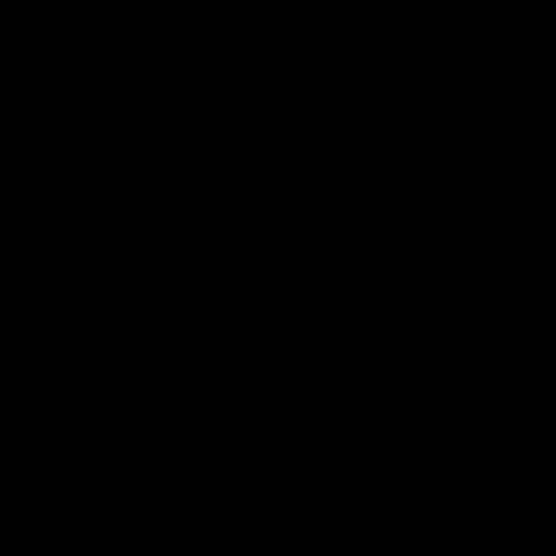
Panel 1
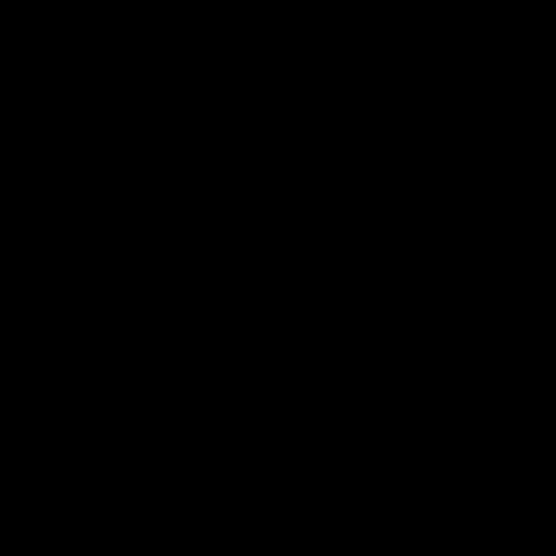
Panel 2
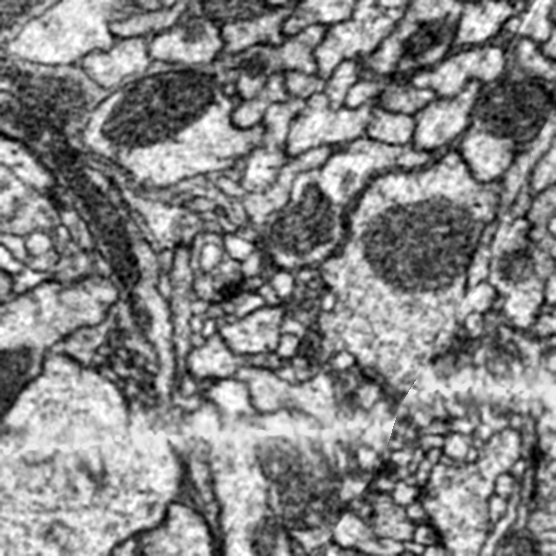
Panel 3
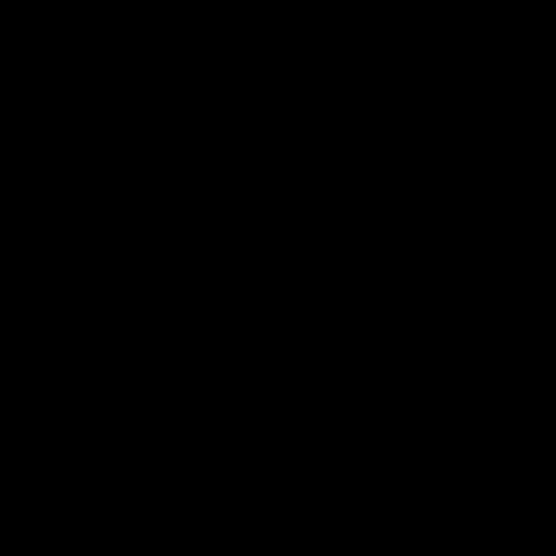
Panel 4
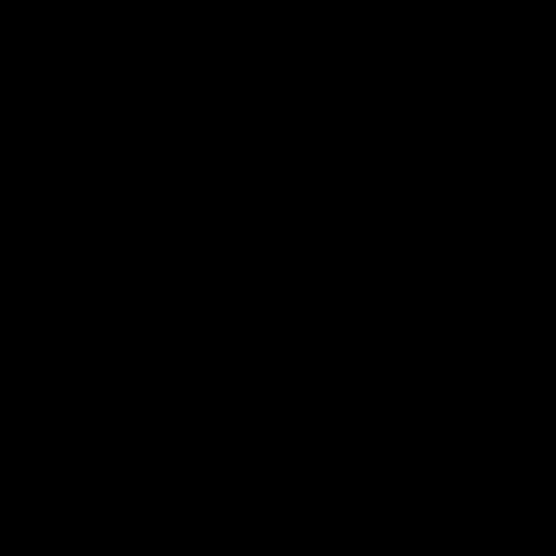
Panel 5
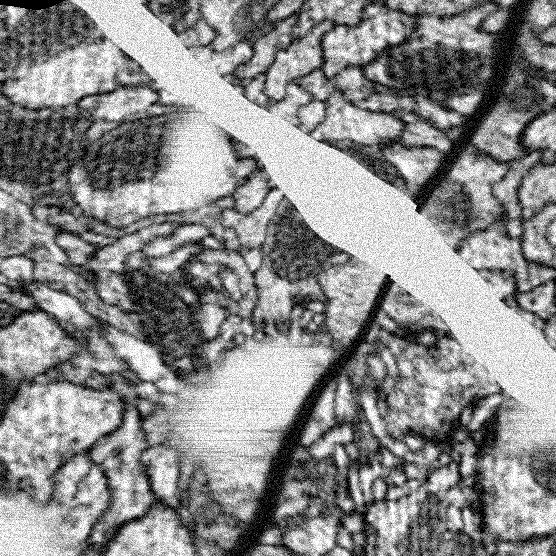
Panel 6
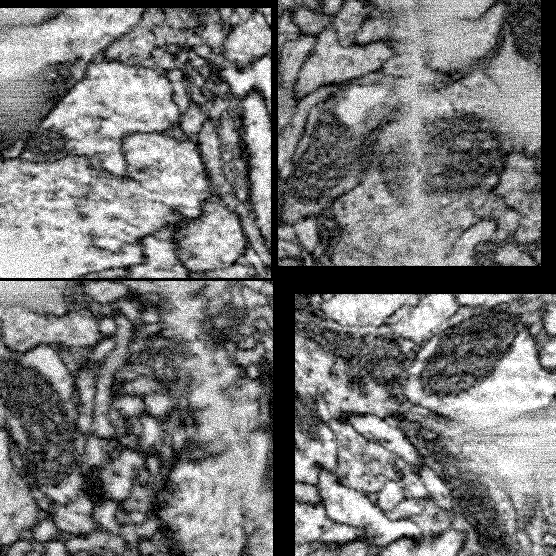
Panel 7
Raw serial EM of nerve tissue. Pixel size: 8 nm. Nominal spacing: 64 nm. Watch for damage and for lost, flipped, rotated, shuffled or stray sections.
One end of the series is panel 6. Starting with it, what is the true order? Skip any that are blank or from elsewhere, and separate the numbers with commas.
6, 7, 3

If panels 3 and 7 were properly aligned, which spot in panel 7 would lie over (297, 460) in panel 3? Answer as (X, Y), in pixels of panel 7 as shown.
(37, 408)

